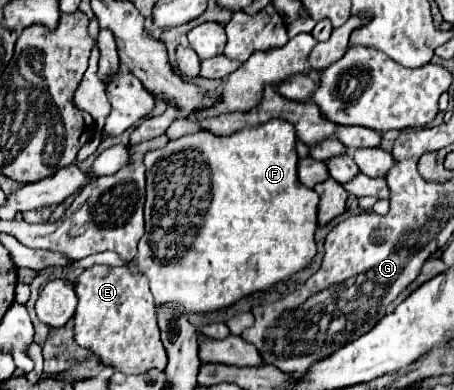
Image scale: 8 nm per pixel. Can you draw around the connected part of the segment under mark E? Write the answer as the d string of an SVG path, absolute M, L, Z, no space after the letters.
M96 265L86 269L76 281L78 293L78 309L74 315L74 335L76 343L90 349L102 363L112 365L122 373L142 373L146 369L164 369L166 367L166 349L158 337L156 325L156 307L154 297L150 293L148 279L142 273L130 273L126 267L104 267Z

